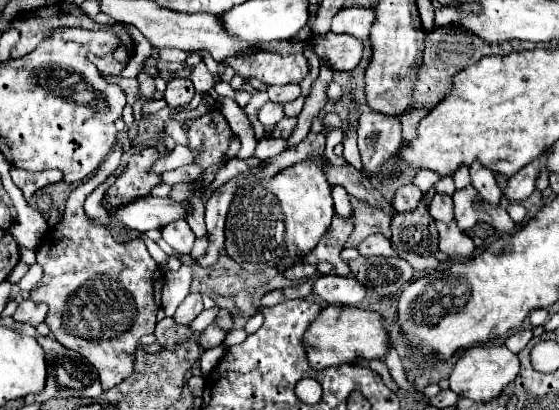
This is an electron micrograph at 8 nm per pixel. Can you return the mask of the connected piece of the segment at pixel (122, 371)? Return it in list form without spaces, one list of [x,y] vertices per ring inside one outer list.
[[[120,145],[114,147],[114,151],[106,157],[106,161],[100,165],[94,177],[90,177],[86,183],[78,185],[66,203],[62,223],[46,235],[42,245],[36,249],[36,263],[44,269],[44,277],[40,283],[30,291],[30,299],[34,303],[46,303],[48,315],[46,325],[50,327],[50,333],[58,343],[62,343],[66,349],[72,349],[86,357],[100,375],[100,385],[104,391],[120,385],[130,373],[134,373],[136,363],[136,341],[142,335],[154,333],[156,327],[156,313],[160,309],[160,267],[154,263],[150,253],[146,251],[146,245],[142,239],[134,239],[130,243],[118,243],[112,233],[106,227],[90,225],[88,217],[82,209],[84,199],[102,183],[106,181],[114,169],[118,167],[122,157]]]

